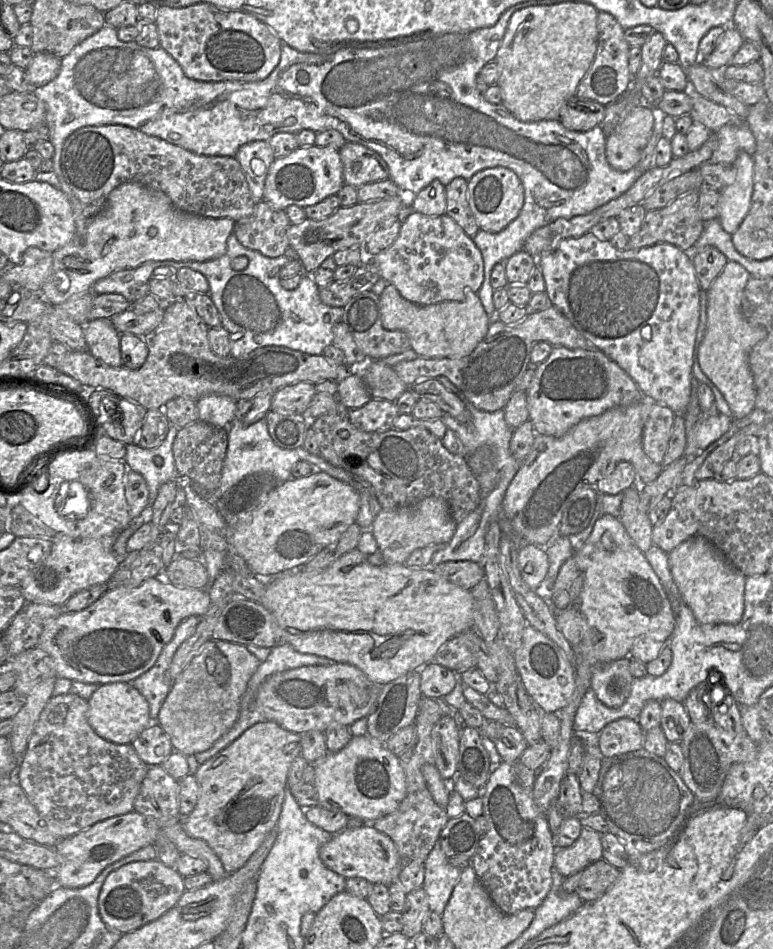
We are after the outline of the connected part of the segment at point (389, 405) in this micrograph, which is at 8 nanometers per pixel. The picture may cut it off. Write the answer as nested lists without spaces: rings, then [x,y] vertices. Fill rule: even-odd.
[[[372,398],[363,407],[351,409],[349,419],[361,431],[377,432],[394,428],[394,422],[400,414],[395,402]]]

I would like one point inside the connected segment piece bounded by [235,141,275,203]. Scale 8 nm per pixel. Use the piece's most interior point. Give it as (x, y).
(255, 158)

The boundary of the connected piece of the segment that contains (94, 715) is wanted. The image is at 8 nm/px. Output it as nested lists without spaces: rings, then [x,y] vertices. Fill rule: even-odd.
[[[130,682],[99,685],[88,699],[88,721],[102,738],[117,744],[130,744],[151,723],[149,703]]]

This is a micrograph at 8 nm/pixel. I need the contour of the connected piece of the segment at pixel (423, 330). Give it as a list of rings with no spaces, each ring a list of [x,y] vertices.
[[[389,283],[379,297],[383,327],[404,332],[410,340],[411,349],[423,358],[459,359],[470,355],[486,336],[491,323],[478,293],[468,293],[461,302],[418,305],[402,297]]]

